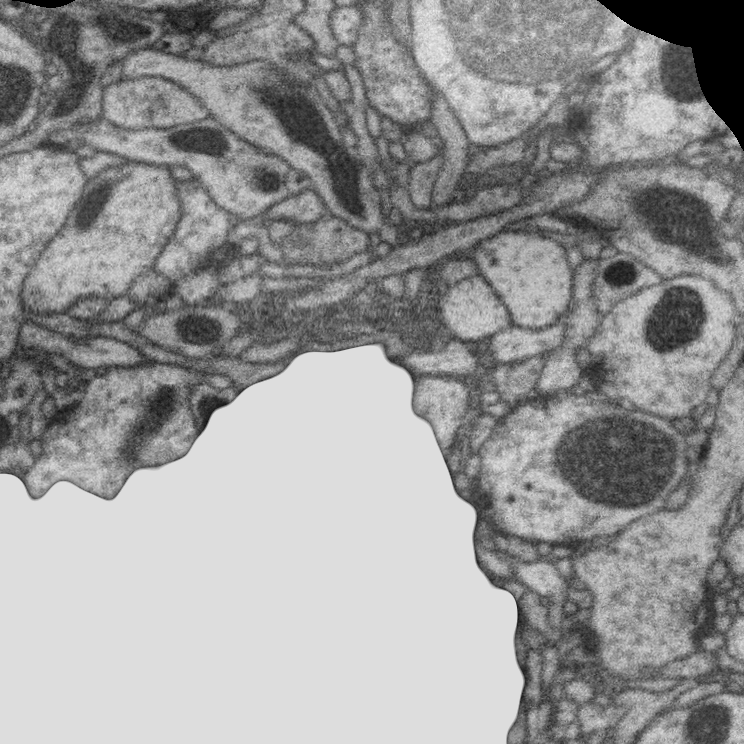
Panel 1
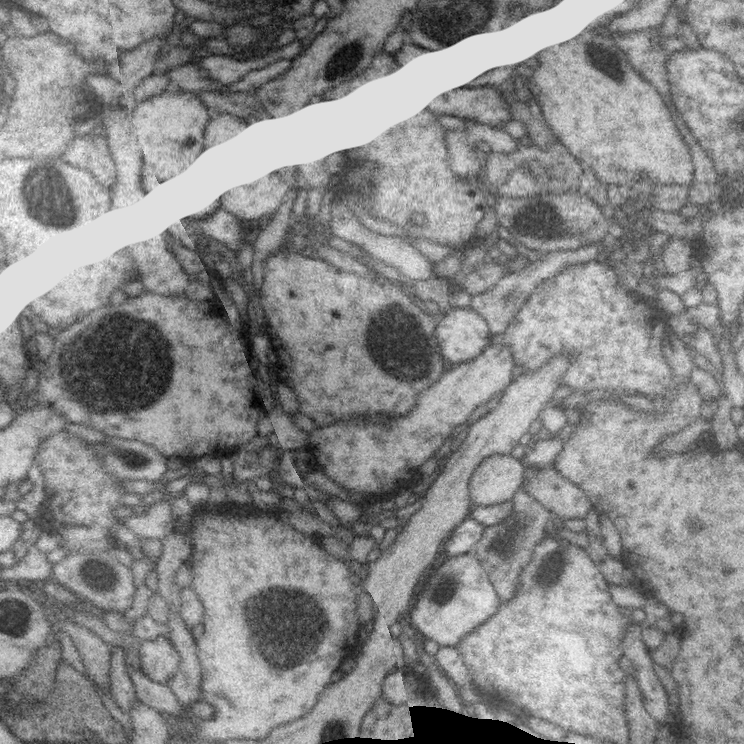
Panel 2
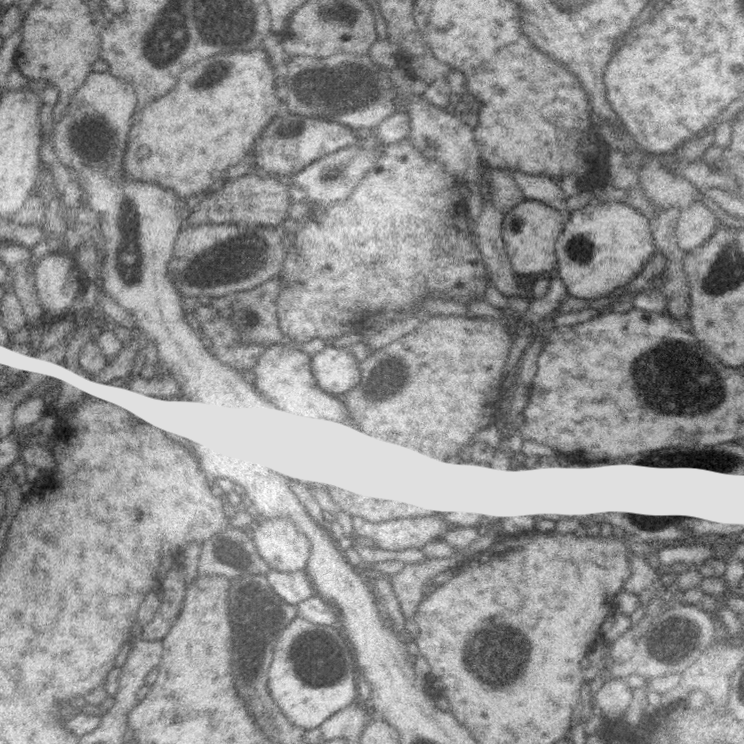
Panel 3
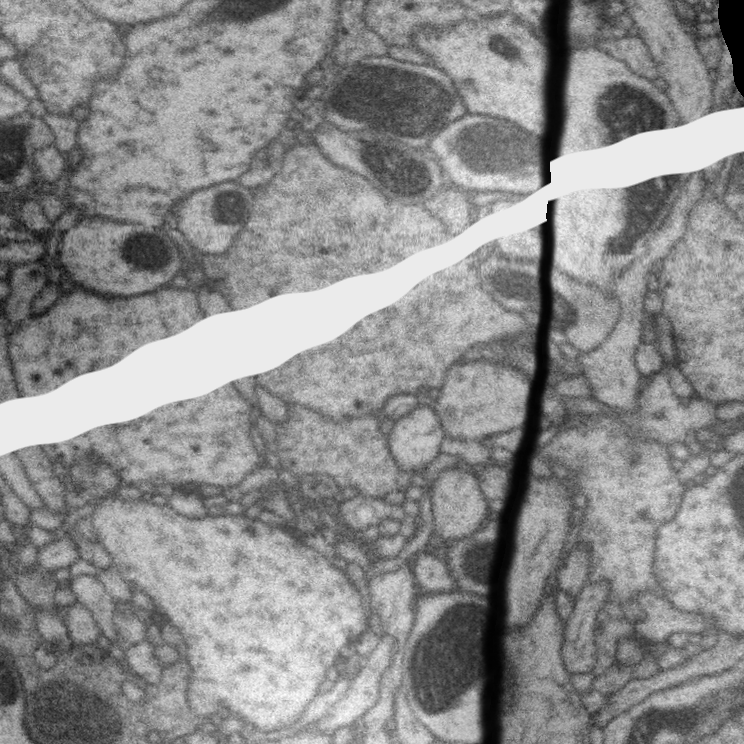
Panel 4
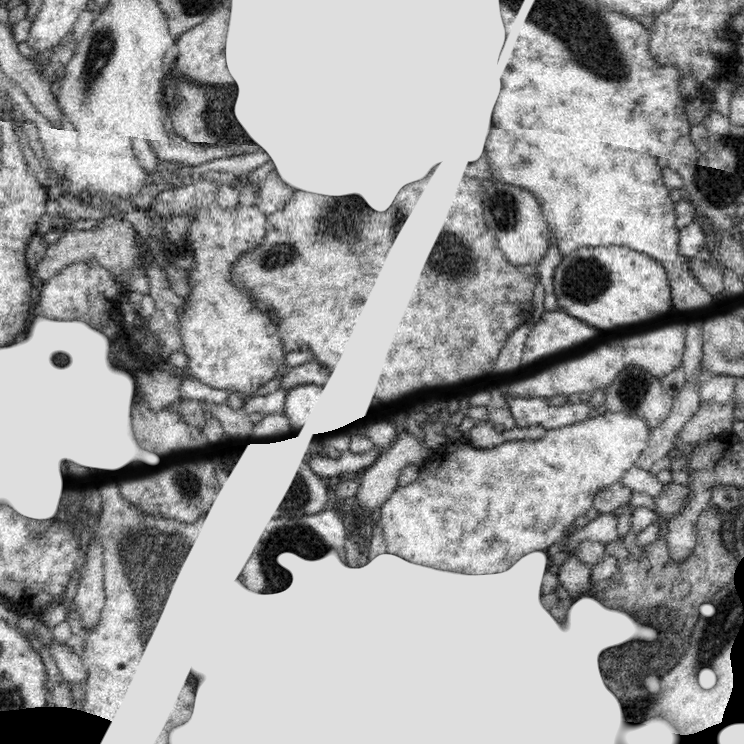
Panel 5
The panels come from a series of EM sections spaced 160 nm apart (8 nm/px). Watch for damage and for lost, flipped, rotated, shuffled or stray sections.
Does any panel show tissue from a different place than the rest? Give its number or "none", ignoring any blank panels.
none

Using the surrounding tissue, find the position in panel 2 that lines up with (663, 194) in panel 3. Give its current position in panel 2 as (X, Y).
(117, 133)

